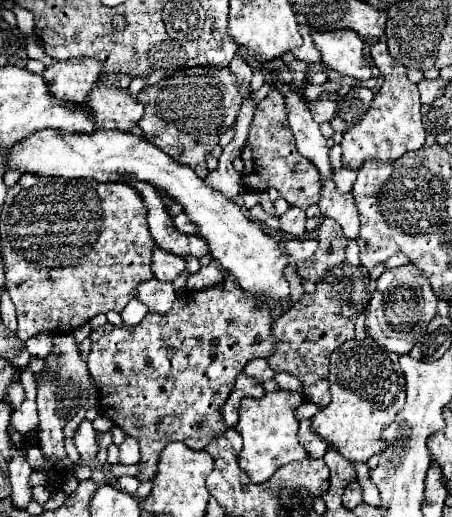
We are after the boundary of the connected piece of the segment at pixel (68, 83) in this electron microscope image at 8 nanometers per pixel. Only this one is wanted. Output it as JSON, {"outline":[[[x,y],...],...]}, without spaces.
{"outline":[[[65,60],[45,68],[43,78],[55,98],[83,104],[91,90],[101,82],[103,66],[97,60]]]}

